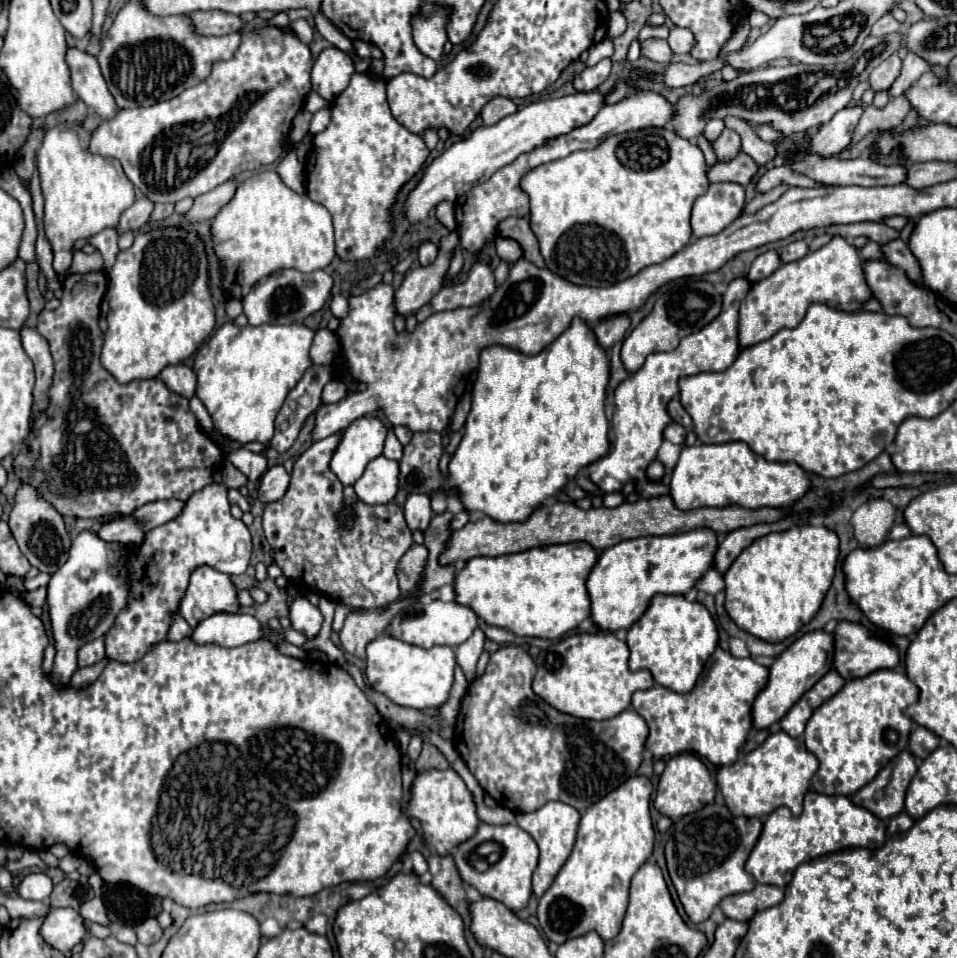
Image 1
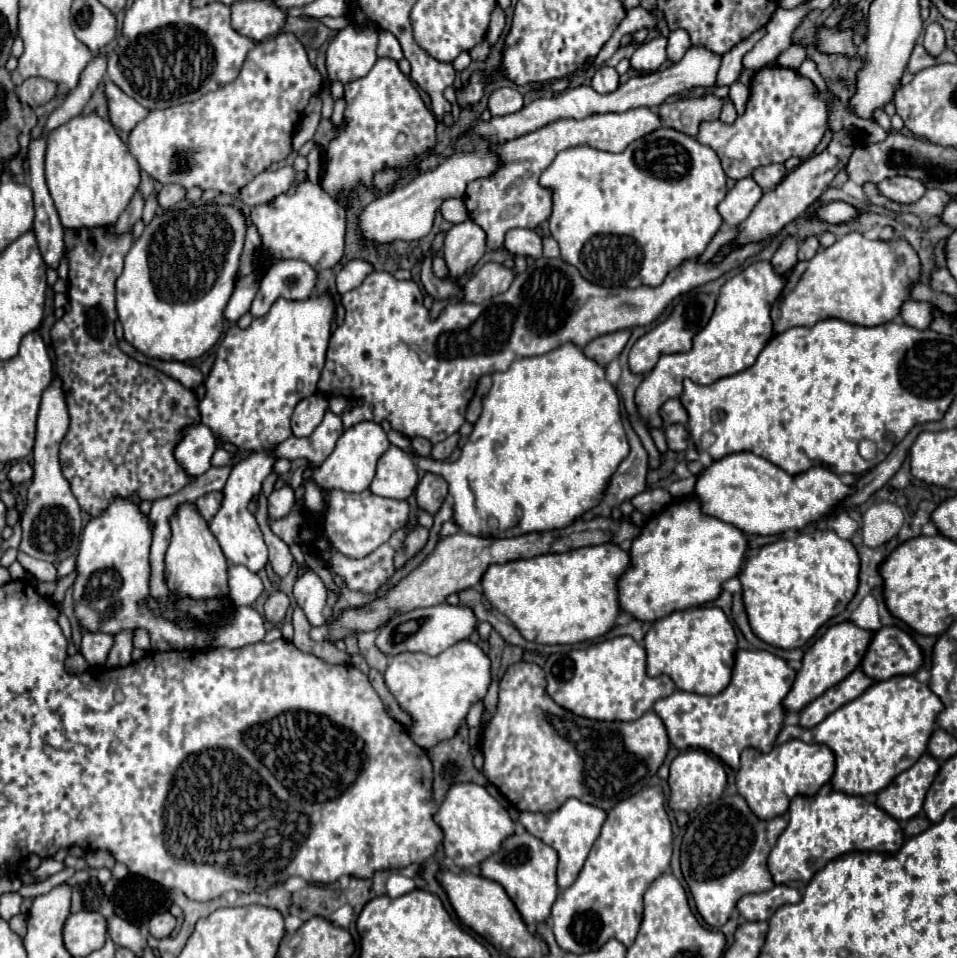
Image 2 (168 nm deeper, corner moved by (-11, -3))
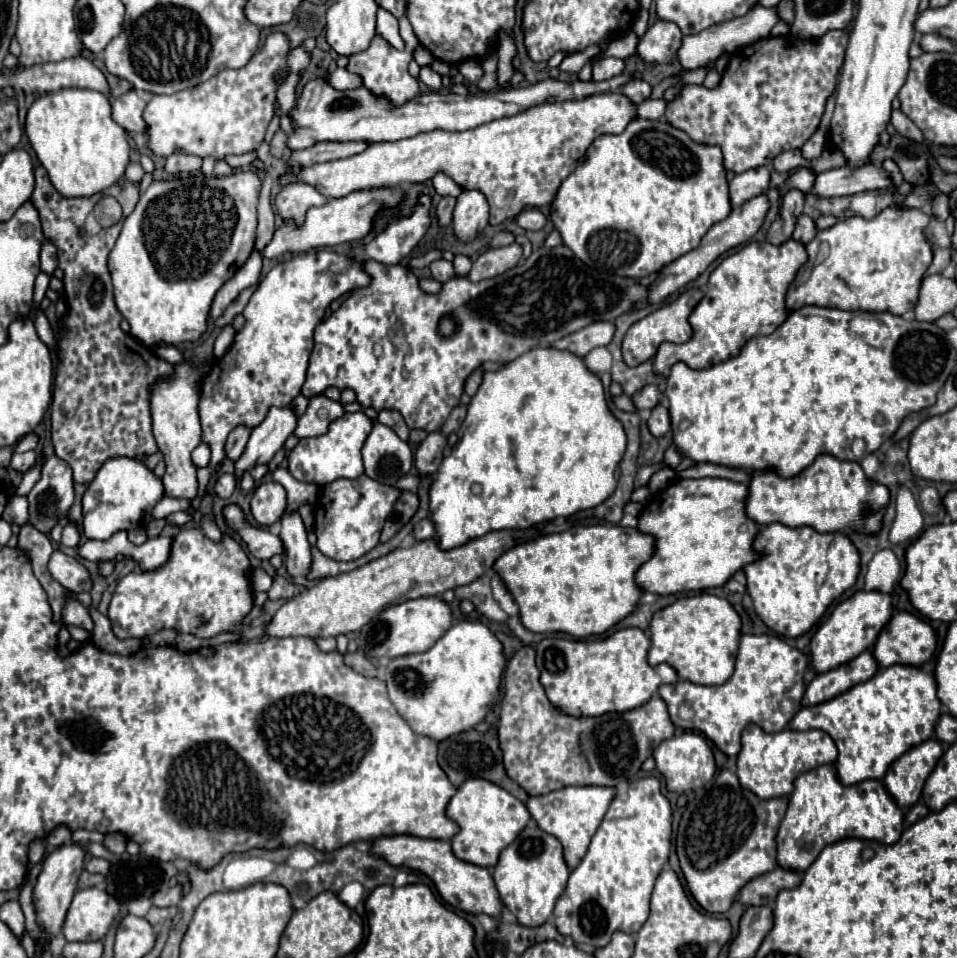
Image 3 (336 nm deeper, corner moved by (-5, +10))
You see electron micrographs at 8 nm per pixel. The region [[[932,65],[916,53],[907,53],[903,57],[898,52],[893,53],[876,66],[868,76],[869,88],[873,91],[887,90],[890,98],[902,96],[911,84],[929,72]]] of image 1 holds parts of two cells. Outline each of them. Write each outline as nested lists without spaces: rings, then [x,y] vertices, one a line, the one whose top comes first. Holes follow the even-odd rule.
[[[898,52],[893,53],[876,66],[871,75],[868,76],[869,88],[873,91],[887,90],[893,85],[893,81],[897,80],[901,75],[902,57]]]
[[[907,53],[902,57],[901,75],[893,81],[893,85],[889,88],[889,97],[902,96],[902,92],[914,84],[921,74],[925,74],[931,69],[932,65],[927,60],[922,59],[916,53]]]

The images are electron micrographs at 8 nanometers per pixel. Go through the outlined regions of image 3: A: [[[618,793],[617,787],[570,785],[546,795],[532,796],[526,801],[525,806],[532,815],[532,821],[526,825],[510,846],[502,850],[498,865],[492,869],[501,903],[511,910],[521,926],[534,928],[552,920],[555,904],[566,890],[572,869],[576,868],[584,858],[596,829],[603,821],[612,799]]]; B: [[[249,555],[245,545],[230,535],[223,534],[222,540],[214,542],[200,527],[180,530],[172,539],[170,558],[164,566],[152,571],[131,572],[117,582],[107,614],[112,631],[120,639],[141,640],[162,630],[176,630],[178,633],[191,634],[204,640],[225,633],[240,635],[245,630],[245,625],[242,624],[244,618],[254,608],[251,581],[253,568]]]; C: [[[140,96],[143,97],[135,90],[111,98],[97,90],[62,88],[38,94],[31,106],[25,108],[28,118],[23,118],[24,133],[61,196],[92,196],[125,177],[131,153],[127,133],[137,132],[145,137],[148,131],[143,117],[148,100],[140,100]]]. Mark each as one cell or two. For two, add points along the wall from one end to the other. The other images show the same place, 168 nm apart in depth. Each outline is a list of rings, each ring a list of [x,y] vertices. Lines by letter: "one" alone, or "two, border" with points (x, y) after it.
A: two, border (532, 820), (559, 841), (565, 864), (571, 870)
B: one
C: two, border (112, 98), (110, 101), (111, 117), (127, 132)

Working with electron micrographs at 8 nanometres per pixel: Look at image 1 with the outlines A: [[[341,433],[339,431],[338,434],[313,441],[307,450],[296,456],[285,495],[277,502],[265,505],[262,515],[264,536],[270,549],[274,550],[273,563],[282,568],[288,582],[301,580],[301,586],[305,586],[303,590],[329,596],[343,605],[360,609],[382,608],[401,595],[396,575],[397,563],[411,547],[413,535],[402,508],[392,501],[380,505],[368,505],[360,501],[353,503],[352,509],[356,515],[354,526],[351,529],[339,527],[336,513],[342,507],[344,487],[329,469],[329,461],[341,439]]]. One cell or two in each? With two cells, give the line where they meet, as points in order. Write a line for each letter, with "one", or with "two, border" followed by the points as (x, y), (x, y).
A: one

